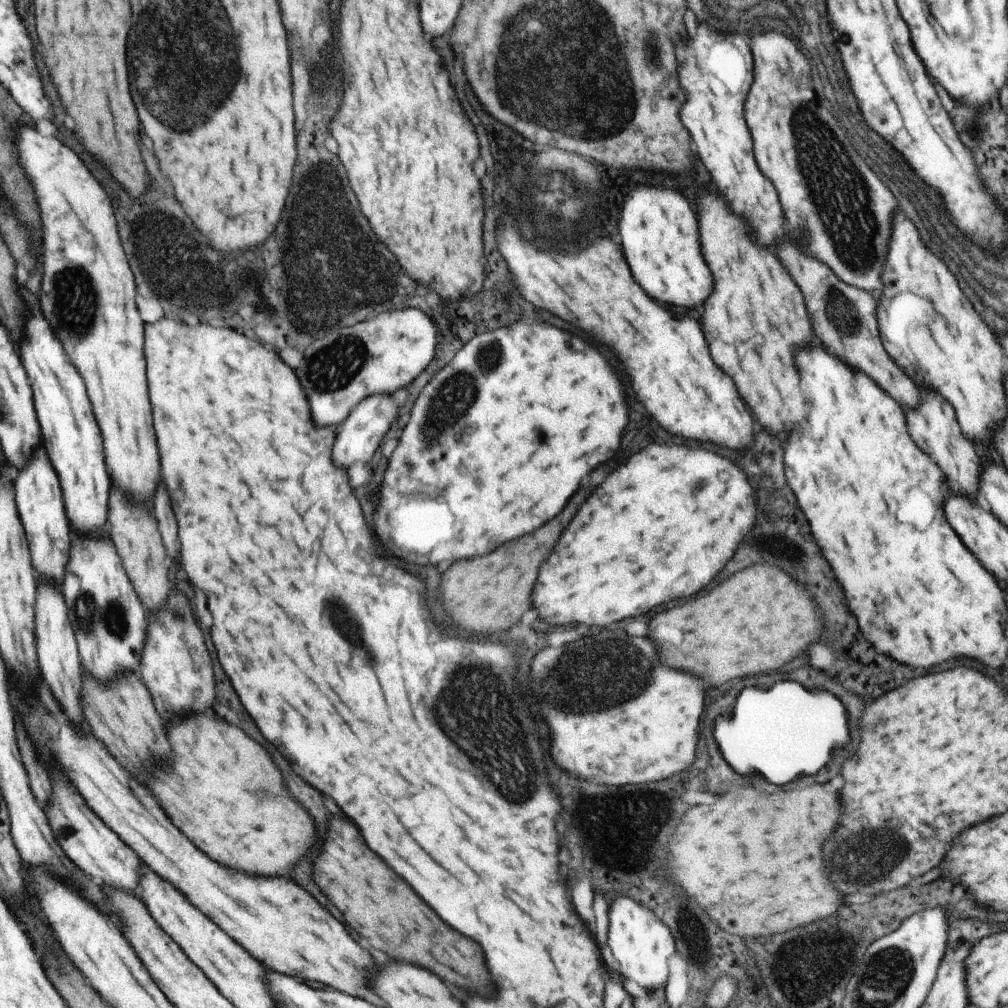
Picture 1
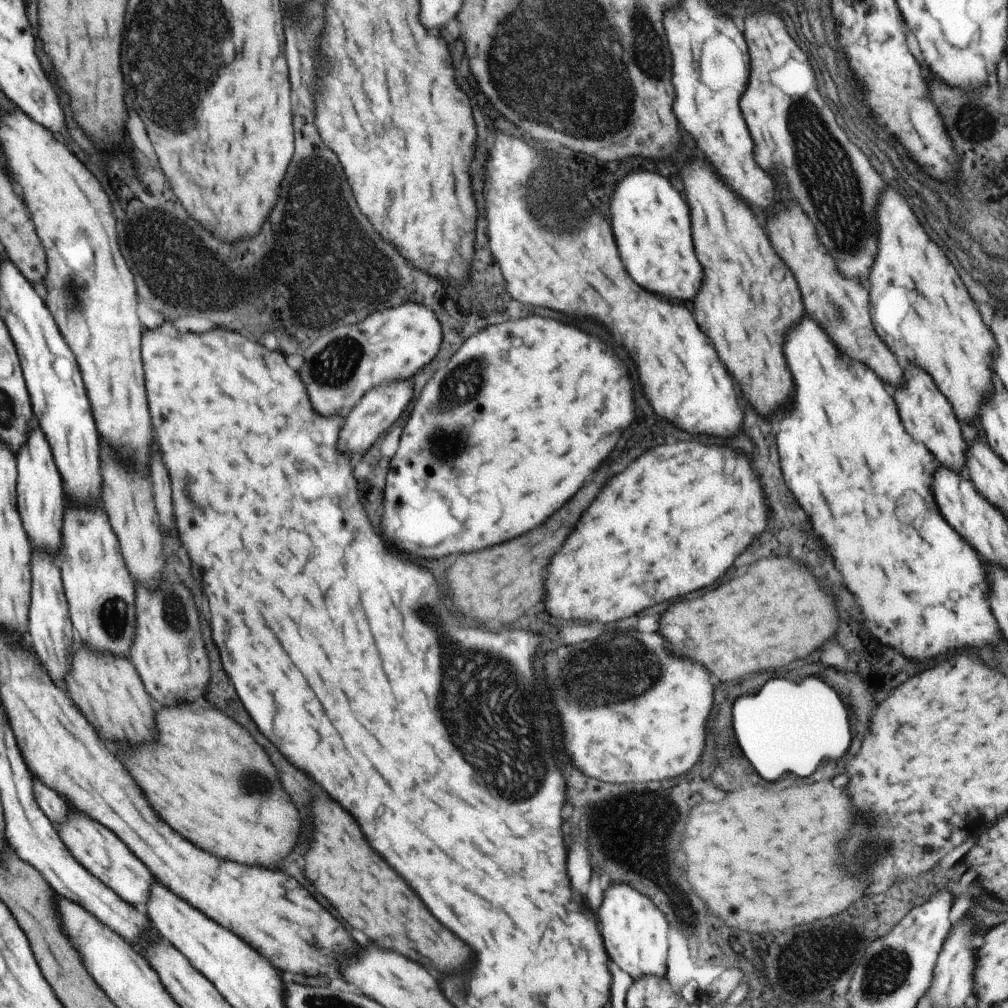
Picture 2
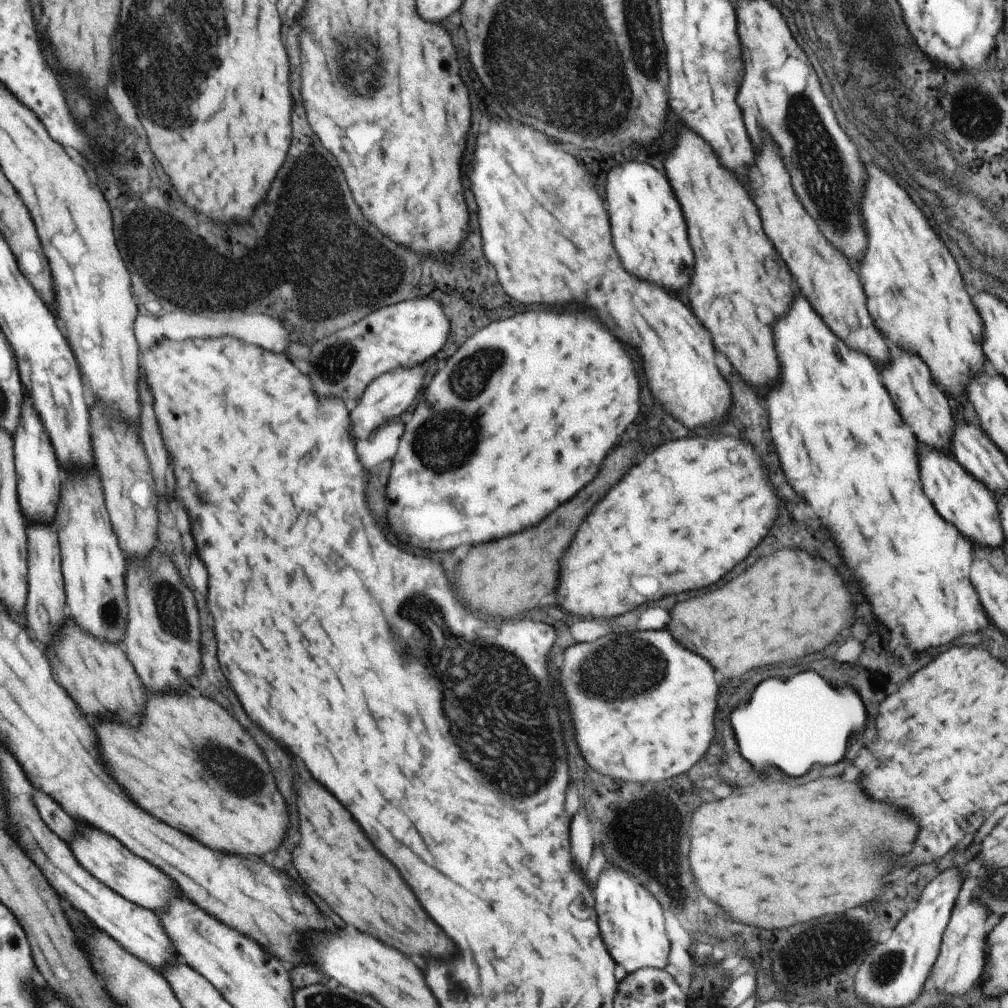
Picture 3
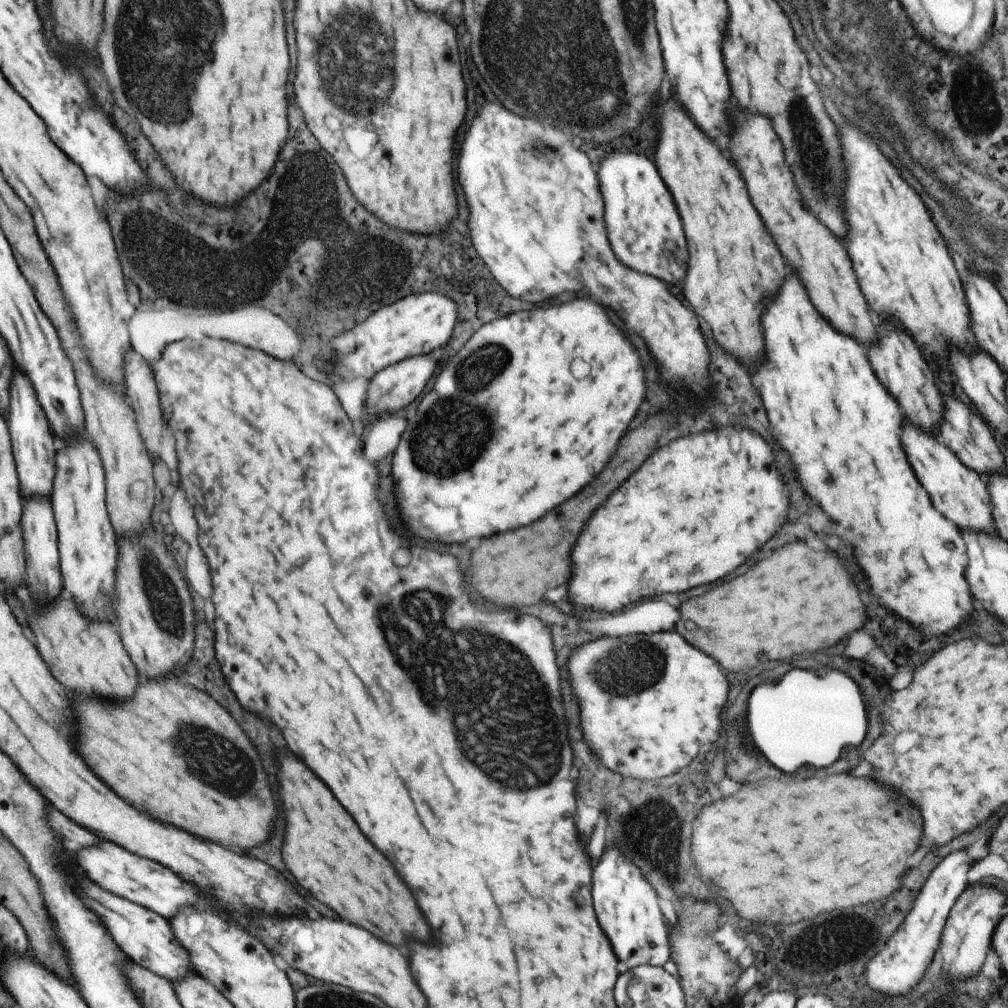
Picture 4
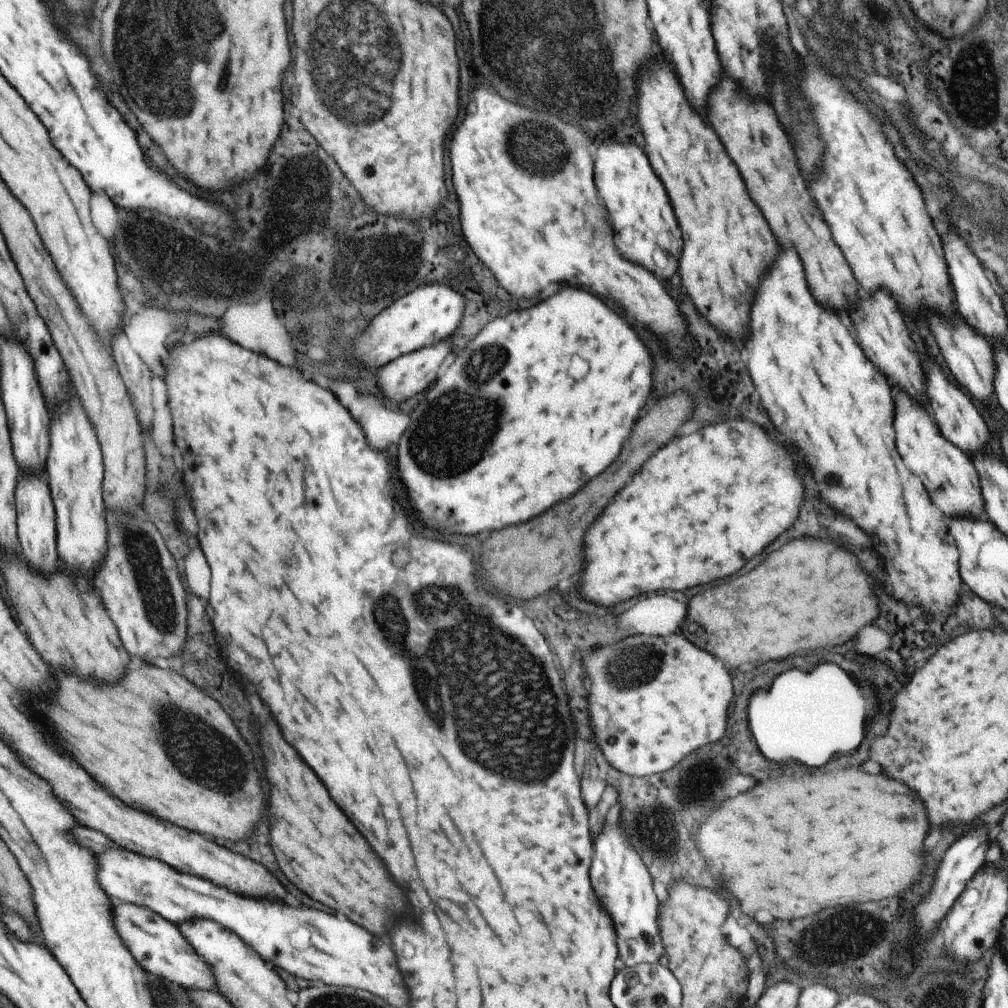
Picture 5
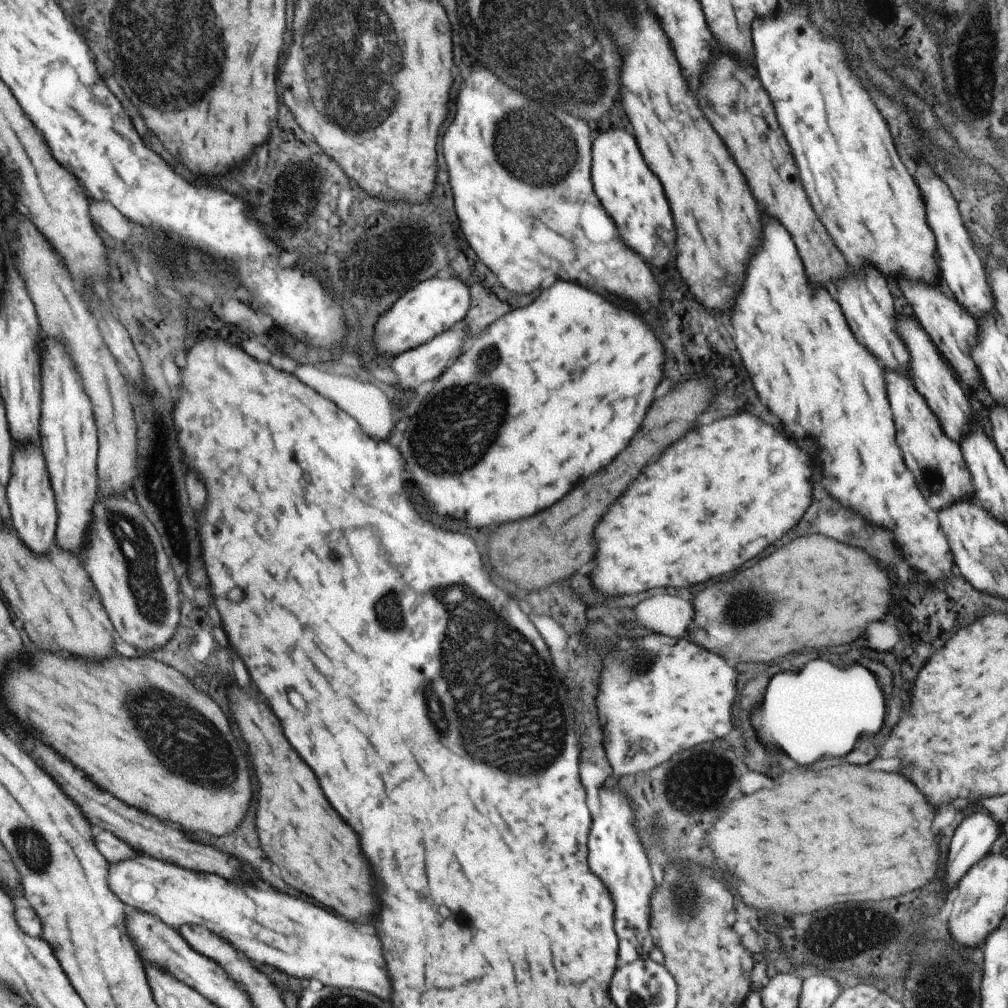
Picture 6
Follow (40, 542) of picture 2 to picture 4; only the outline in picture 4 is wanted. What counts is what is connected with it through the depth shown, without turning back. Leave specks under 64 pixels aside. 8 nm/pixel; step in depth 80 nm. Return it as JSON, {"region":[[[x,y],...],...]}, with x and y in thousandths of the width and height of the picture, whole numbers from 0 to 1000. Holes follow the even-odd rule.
{"region":[[[16,371],[16,377],[12,377],[12,401],[10,401],[8,421],[12,421],[12,444],[16,444],[16,464],[18,464],[22,492],[50,494],[52,478],[56,470],[56,462],[54,462],[56,444],[46,413],[36,397],[36,389],[24,371]]]}

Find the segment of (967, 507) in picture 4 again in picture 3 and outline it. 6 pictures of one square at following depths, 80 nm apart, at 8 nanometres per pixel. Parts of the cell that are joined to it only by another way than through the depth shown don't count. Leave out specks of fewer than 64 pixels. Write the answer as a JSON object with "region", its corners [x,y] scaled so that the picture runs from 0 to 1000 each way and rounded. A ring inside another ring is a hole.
{"region":[[[929,446],[913,448],[913,470],[917,476],[919,492],[925,496],[925,500],[933,508],[933,512],[937,512],[937,516],[946,520],[952,526],[952,530],[956,530],[970,542],[998,543],[989,496],[972,476],[966,476],[964,470],[960,470],[946,454],[937,452]]]}

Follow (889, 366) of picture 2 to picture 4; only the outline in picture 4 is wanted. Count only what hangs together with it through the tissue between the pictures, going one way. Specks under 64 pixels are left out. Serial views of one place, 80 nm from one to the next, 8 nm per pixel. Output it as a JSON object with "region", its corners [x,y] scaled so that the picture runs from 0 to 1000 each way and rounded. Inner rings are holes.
{"region":[[[732,111],[728,123],[730,133],[726,133],[722,145],[726,159],[734,167],[746,202],[754,210],[760,228],[782,262],[792,270],[808,306],[827,325],[833,325],[833,329],[849,335],[853,341],[869,339],[871,331],[861,313],[861,304],[853,290],[843,256],[837,244],[823,232],[823,228],[815,224],[810,214],[806,214],[796,202],[794,190],[780,163],[776,141],[770,135],[764,119],[758,115],[736,115]]]}

